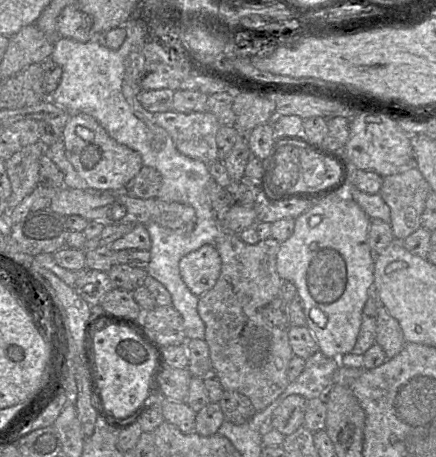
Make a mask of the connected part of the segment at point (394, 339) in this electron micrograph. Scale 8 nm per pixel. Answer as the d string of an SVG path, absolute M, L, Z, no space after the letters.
M380 306L377 311L375 343L383 348L387 359L396 356L406 343L398 321L384 306Z

